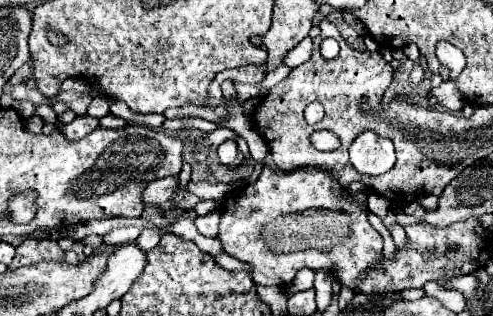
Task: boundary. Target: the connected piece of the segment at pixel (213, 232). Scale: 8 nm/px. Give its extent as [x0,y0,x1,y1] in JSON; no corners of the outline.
[194,211,220,237]

